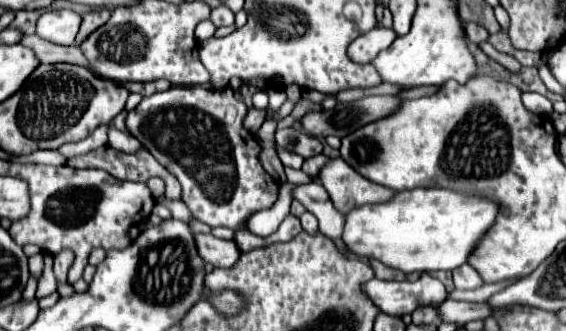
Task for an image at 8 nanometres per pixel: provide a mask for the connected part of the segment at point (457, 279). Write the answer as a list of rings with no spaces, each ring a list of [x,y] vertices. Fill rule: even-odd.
[[[468,263],[460,265],[452,273],[454,273],[454,285],[456,285],[456,289],[478,289],[478,287],[484,285],[484,281],[476,273],[476,269],[470,267]]]

